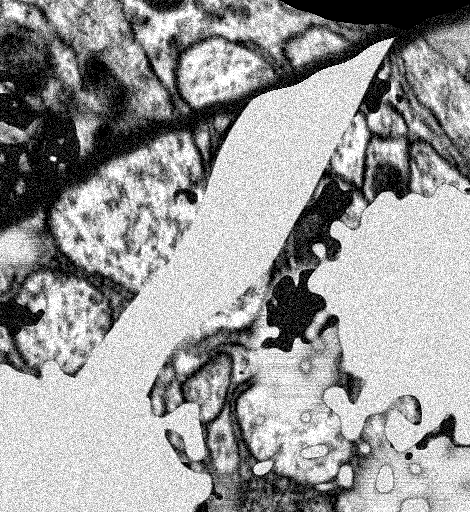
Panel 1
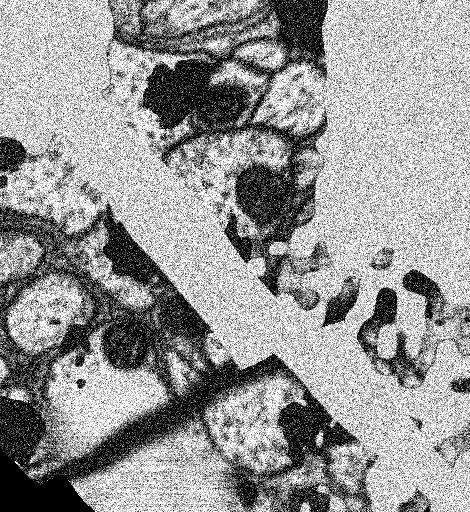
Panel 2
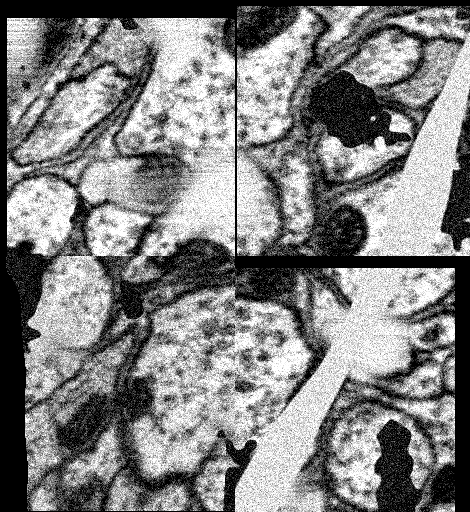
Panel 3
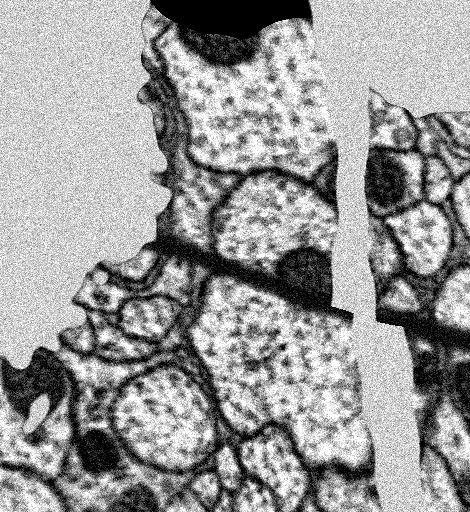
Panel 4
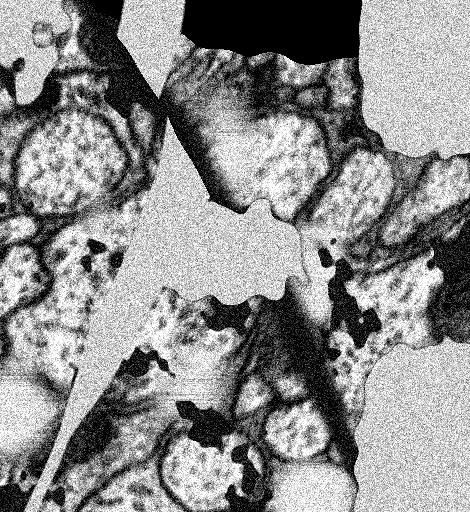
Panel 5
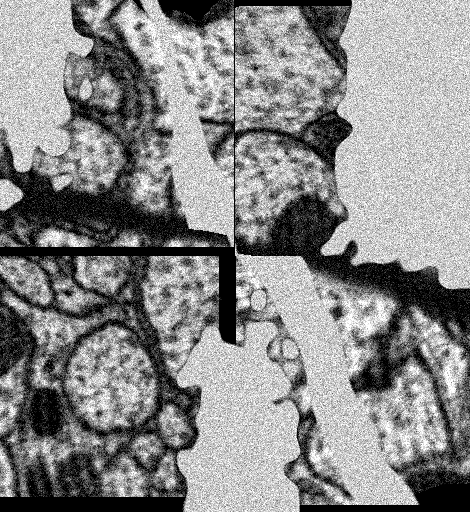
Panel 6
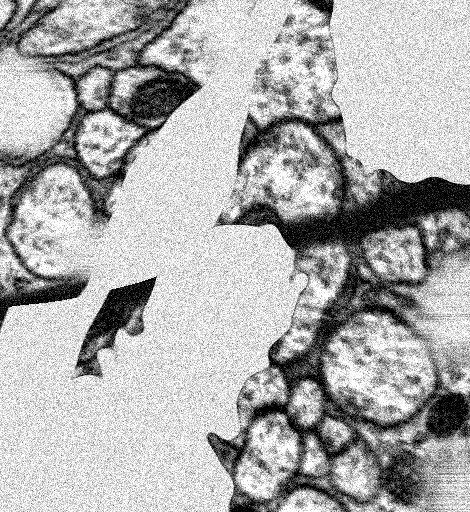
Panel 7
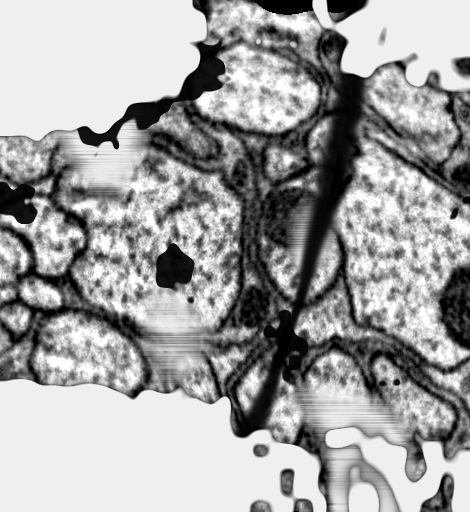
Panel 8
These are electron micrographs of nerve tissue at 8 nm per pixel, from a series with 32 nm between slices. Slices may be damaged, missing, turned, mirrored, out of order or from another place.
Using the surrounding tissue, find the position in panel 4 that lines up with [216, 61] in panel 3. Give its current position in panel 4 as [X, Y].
[269, 65]

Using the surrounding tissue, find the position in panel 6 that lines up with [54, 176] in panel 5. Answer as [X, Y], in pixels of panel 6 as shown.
[121, 395]

